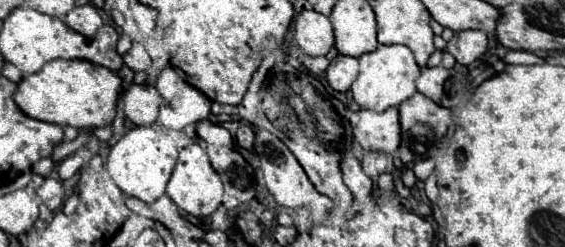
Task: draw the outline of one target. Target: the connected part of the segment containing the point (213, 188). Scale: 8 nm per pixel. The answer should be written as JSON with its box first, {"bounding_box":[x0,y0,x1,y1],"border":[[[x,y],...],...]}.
{"bounding_box":[167,143,223,217],"border":[[[191,143],[191,145],[181,149],[175,171],[173,171],[173,175],[171,175],[169,183],[167,183],[167,195],[173,199],[173,203],[181,211],[187,211],[187,213],[191,213],[195,217],[213,215],[213,211],[221,205],[223,183],[221,183],[219,175],[211,169],[207,153],[197,143]]]}

